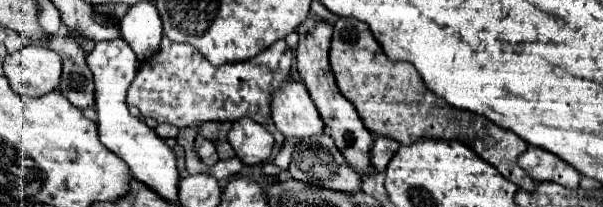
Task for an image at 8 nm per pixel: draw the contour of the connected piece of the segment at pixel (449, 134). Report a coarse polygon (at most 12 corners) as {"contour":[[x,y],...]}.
{"contour":[[357,19],[333,25],[331,69],[365,127],[401,145],[455,139],[507,181],[527,143],[431,93]]}

